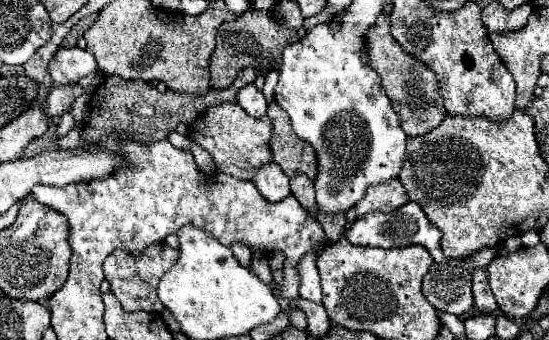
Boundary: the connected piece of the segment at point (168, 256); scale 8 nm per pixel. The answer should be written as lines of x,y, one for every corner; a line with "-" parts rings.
155,244
149,246
143,254
127,254
125,250
115,250
107,260
103,262
103,272
107,282
111,284
111,292
117,296
121,302
123,310
135,312
135,310
145,310
145,312
161,312
163,304
157,298
157,284
159,278
177,262
179,250
169,248
167,244

